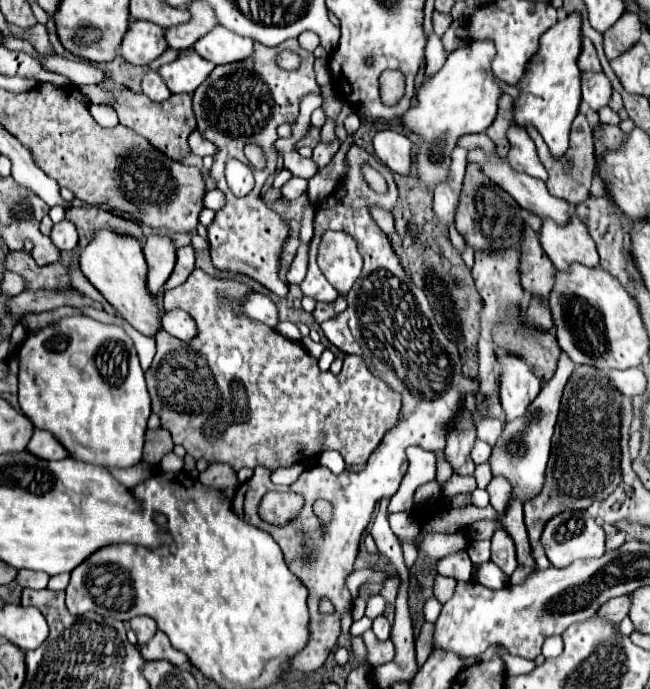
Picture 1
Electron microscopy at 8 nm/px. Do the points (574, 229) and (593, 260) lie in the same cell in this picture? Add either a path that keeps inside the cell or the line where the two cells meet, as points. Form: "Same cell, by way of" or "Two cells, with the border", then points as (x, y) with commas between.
Same cell, by way of (583, 245)

